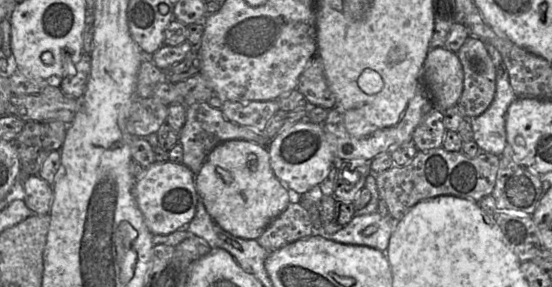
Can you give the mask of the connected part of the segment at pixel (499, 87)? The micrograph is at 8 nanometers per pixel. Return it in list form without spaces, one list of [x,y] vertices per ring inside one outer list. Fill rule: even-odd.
[[[485,43],[496,70],[495,96],[486,111],[468,119],[473,130],[473,139],[478,147],[486,153],[501,156],[506,148],[505,118],[510,104],[517,98],[514,94],[507,67],[499,51],[491,44]]]

